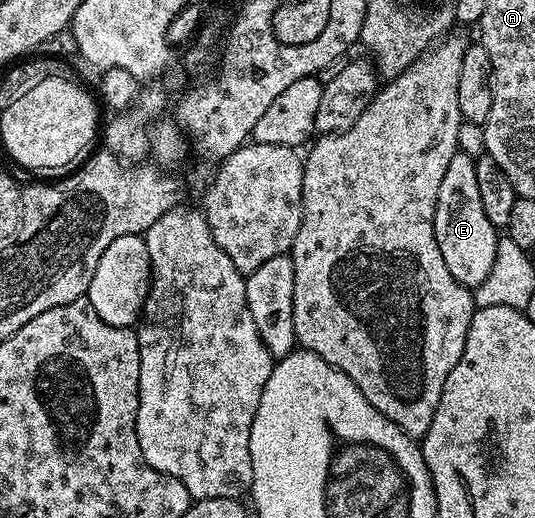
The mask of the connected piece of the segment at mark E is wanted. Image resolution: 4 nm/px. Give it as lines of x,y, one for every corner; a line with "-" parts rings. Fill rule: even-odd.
459,151
447,163
447,172
443,175
443,183
439,183
439,199
435,207
435,243
439,243
439,252
443,255
443,263
447,263
447,271
461,285
476,287
487,279
491,271
491,263
495,263
495,251
499,236
498,226
483,215
483,199
479,199
479,182
475,179
476,160
468,157
465,151

